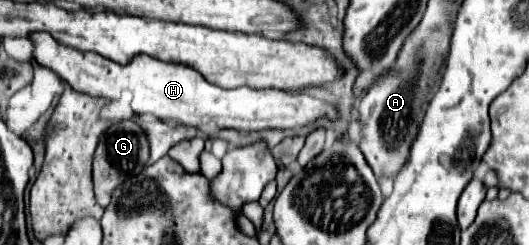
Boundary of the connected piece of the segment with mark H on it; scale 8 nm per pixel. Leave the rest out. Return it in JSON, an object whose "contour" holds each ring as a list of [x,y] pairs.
{"contour":[[[32,33],[34,41],[34,59],[58,73],[72,89],[88,93],[92,97],[122,99],[128,101],[132,111],[138,115],[150,113],[158,119],[178,119],[188,127],[202,129],[208,123],[218,127],[232,127],[238,131],[262,131],[270,127],[278,129],[298,129],[302,125],[314,123],[318,117],[336,119],[336,111],[322,99],[316,99],[308,93],[288,93],[282,89],[252,89],[236,87],[222,89],[214,83],[208,83],[196,69],[166,63],[152,59],[150,55],[136,55],[130,63],[120,65],[112,59],[106,59],[98,53],[70,49],[52,41],[50,33]]]}

